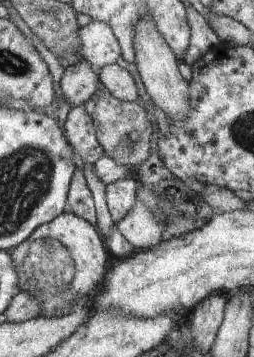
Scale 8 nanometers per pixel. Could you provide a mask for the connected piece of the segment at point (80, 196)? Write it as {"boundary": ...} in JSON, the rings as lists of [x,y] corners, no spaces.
{"boundary":[[[82,171],[77,172],[75,180],[71,181],[71,192],[68,193],[68,210],[92,223],[92,226],[97,225],[98,215],[95,210],[94,195],[87,185],[87,177]]]}

